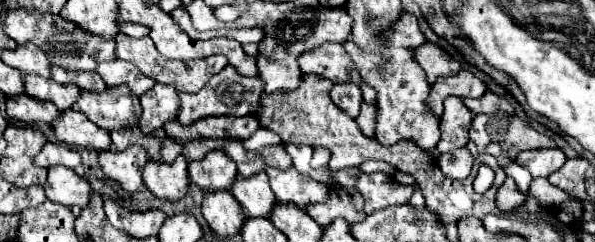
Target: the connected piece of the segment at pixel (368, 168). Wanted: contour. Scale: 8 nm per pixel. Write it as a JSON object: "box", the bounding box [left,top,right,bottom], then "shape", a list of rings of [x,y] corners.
{"box":[357,161,395,175],"shape":[[[365,161],[365,163],[361,163],[357,169],[359,169],[361,173],[377,173],[377,171],[387,173],[387,175],[393,175],[393,173],[395,173],[395,167],[393,167],[393,165],[387,165],[385,161]]]}

